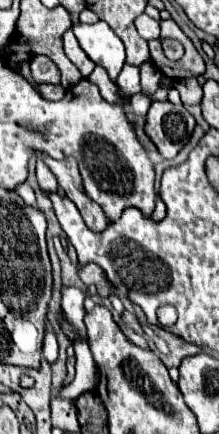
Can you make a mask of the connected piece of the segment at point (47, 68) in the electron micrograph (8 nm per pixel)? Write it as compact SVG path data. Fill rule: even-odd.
M34 57L30 63L30 69L32 69L32 81L38 85L42 83L58 85L60 83L60 71L46 57Z

